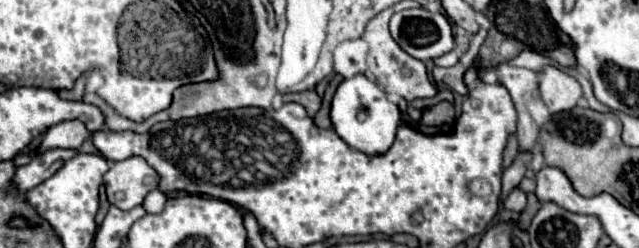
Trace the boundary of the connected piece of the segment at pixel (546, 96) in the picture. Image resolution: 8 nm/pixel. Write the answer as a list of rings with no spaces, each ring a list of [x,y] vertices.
[[[545,67],[539,77],[539,95],[551,113],[571,111],[583,97],[581,85],[557,67]]]

